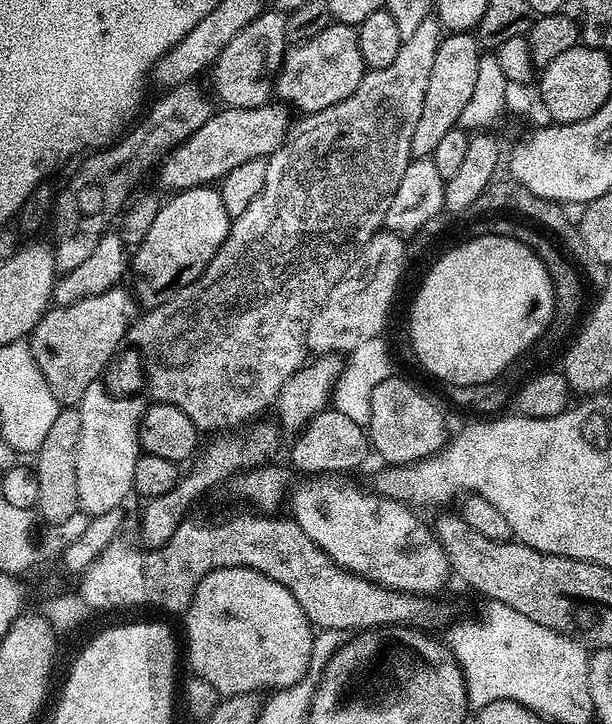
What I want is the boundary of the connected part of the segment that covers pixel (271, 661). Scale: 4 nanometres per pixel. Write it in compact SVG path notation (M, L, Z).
M223 568L206 574L206 578L202 578L202 582L196 587L192 605L188 607L183 620L184 628L188 631L191 671L210 682L210 686L214 686L221 697L256 694L261 691L259 688L293 688L298 681L309 675L314 625L308 621L302 606L298 606L294 594L290 594L286 586L278 586L278 582L266 578L266 574L258 570Z

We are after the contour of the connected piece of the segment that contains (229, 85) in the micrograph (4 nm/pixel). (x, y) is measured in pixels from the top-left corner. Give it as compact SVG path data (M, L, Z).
M265 10L250 21L226 46L213 62L211 91L216 91L215 99L229 108L257 108L269 103L274 96L274 80L284 61L284 53L289 47L286 38L286 16L283 12Z

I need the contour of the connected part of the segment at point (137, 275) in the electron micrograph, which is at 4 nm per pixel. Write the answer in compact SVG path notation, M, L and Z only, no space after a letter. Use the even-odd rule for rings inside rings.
M215 187L187 188L185 192L175 193L167 198L169 200L165 204L161 203L157 207L154 222L150 222L144 237L140 239L139 244L135 245L134 255L130 260L130 280L132 276L130 288L145 309L158 307L178 290L197 280L222 246L222 242L226 242L230 227L230 218L226 214L226 208L222 206L222 198Z

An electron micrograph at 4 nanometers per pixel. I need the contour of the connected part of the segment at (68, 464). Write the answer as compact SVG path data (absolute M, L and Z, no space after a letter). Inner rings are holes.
M61 407L58 417L50 426L46 439L34 456L34 467L38 474L38 502L35 506L37 515L52 526L67 525L74 513L79 511L77 498L77 446L76 434L77 407Z

